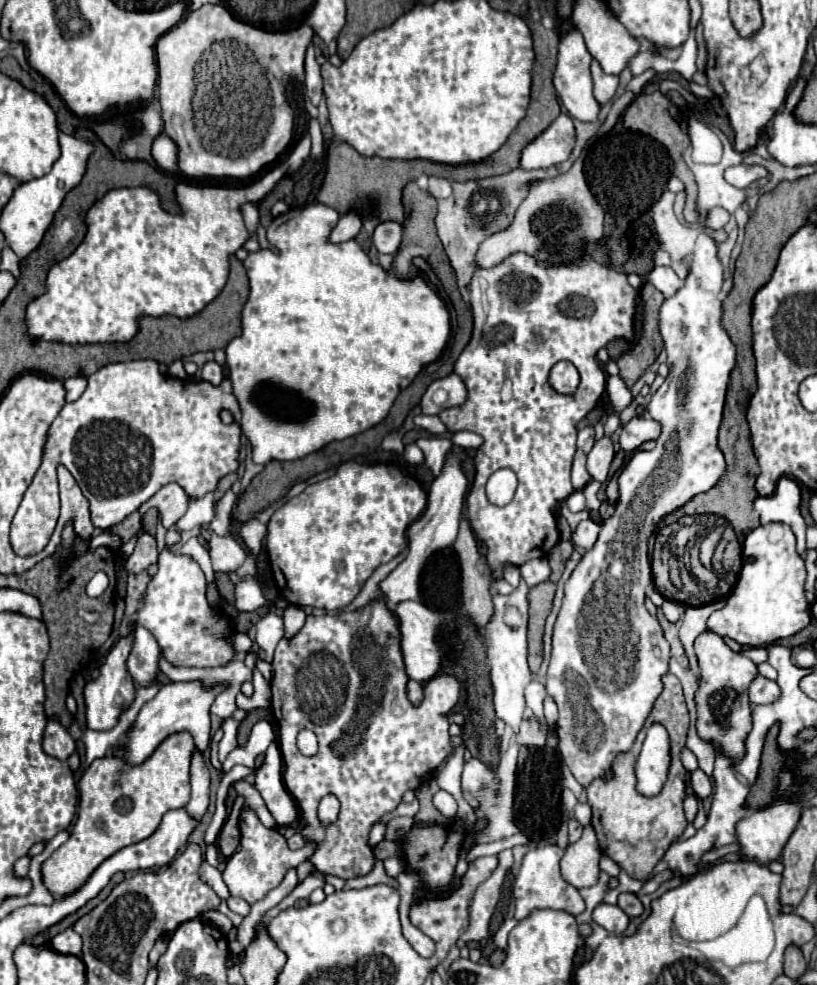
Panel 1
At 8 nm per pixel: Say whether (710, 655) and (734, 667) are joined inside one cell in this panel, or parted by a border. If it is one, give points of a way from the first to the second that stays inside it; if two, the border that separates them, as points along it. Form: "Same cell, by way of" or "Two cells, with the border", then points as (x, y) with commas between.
Same cell, by way of (722, 656)

